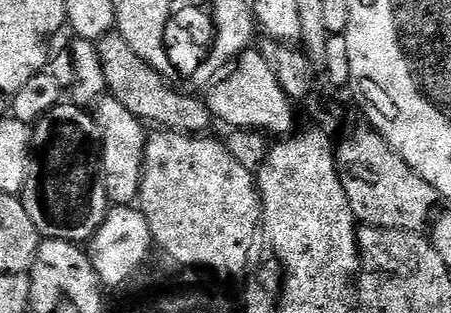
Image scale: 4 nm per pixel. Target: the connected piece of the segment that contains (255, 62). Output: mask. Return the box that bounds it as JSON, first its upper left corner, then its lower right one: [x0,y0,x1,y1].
[205,47,296,139]

